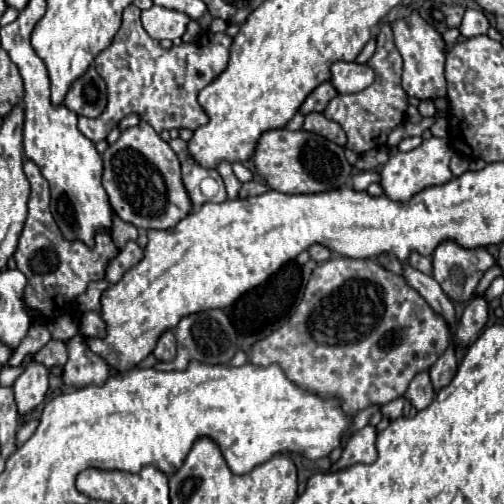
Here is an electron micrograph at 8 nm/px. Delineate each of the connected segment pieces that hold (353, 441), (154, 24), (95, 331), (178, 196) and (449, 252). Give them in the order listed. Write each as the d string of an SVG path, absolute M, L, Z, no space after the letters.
M367 424L361 430L357 430L349 438L349 442L347 442L347 446L343 450L343 456L339 458L339 462L331 470L341 470L341 468L347 468L347 466L357 464L357 462L371 464L377 458L375 438L377 438L377 428L371 426L371 424Z
M151 6L149 10L143 10L141 18L143 18L143 28L155 40L181 38L191 20L187 18L187 14L181 14L177 10L169 10L163 6Z
M85 312L81 320L81 330L89 338L105 338L105 322L99 312Z
M139 122L137 126L127 128L119 136L119 140L103 152L101 158L103 158L103 168L105 168L103 170L103 188L109 196L113 210L125 222L131 222L143 230L165 230L165 228L175 226L179 220L183 220L191 212L191 202L189 202L187 192L185 192L183 182L181 182L179 158L169 148L169 144L163 142L159 138L159 134L155 130L151 130L151 126L147 126L147 122Z
M443 242L433 252L433 278L453 302L469 302L485 270L495 264L485 248L467 250L455 242Z

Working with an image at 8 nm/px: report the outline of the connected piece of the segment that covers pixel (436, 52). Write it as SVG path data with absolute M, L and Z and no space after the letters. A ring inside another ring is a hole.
M417 12L403 20L395 20L391 26L395 34L395 46L403 56L403 90L407 92L407 96L415 96L419 100L443 98L447 94L447 84L443 76L445 42L441 34L433 26L423 22Z

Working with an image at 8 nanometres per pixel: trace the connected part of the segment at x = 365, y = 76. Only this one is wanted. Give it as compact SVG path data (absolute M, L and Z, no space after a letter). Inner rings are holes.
M335 62L331 66L331 84L337 88L341 94L351 94L359 92L375 82L375 70L367 64L357 64L357 62Z

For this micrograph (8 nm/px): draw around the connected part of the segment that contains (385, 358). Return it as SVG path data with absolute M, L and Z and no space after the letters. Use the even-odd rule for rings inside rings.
M331 258L313 270L303 300L283 326L251 346L247 362L255 366L277 364L301 390L333 398L345 414L355 416L369 406L385 406L401 398L415 374L429 370L437 362L449 346L449 338L445 320L431 310L403 276L391 274L377 260Z

